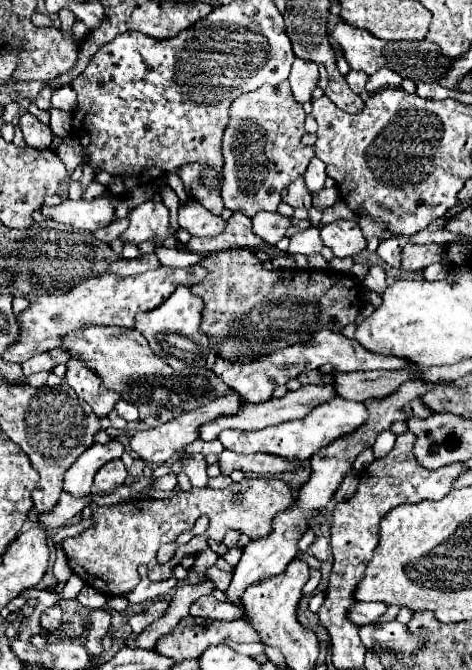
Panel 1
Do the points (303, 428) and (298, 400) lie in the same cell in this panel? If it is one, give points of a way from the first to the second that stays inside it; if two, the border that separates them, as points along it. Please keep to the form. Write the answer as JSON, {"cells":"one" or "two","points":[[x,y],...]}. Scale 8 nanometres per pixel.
{"cells":"two","points":[[249,432],[279,425],[279,423],[284,423],[285,421],[304,419],[315,407],[331,402],[331,399],[338,396]]}

